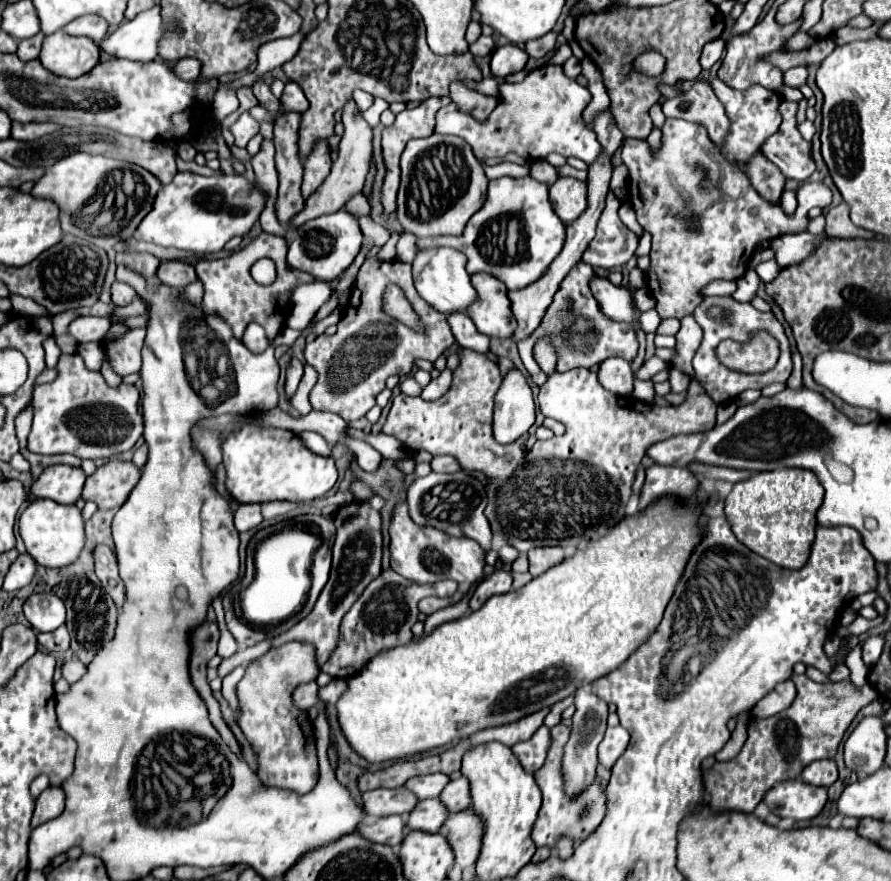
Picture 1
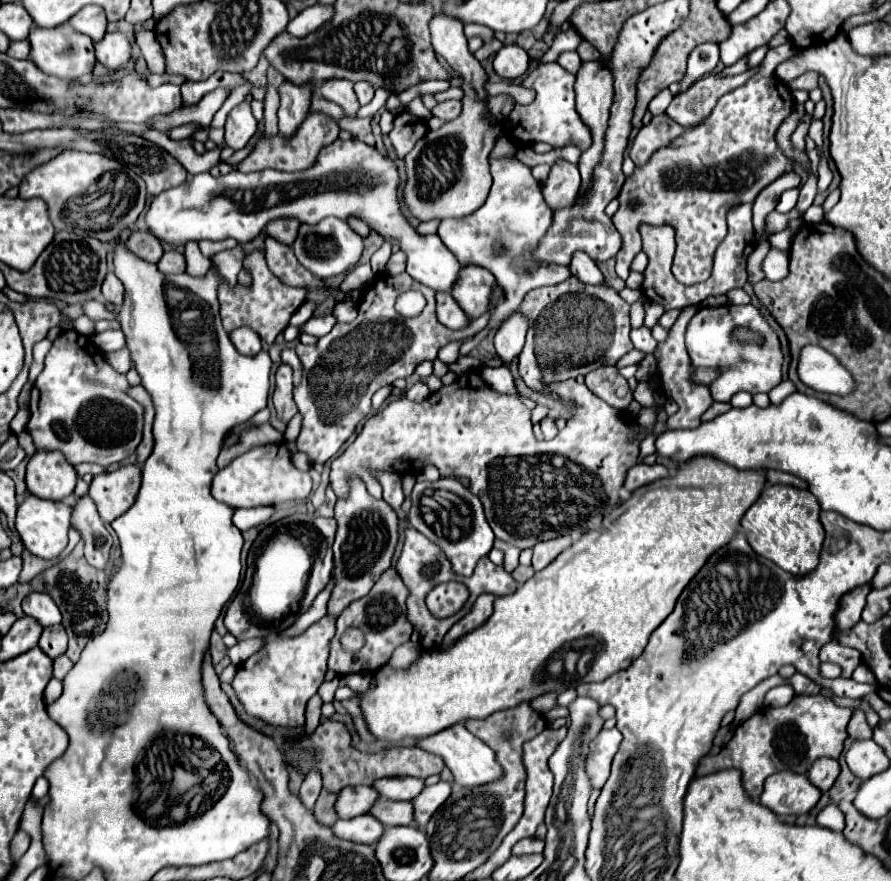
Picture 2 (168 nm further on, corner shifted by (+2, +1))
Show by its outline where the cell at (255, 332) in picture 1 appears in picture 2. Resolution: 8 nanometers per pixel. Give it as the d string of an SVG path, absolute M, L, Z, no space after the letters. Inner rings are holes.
M236 328L234 332L230 332L230 340L234 344L234 348L240 352L240 354L246 354L246 356L252 356L252 354L258 354L262 350L262 342L260 342L260 336L252 330L252 328Z

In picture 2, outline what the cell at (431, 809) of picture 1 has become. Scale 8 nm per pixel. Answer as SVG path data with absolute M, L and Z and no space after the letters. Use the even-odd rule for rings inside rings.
M380 798L376 800L376 808L372 808L370 816L376 816L384 826L408 826L412 824L412 804Z

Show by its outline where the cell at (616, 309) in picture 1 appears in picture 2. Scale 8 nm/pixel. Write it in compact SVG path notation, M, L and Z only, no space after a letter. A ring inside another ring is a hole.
M576 252L576 256L572 256L572 264L570 270L574 276L578 276L584 284L604 284L604 276L598 270L596 262L584 254L584 252Z

